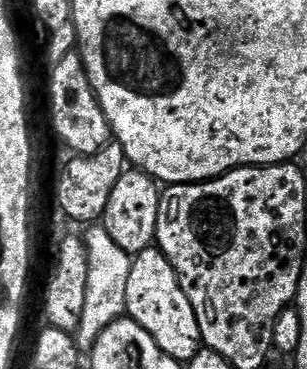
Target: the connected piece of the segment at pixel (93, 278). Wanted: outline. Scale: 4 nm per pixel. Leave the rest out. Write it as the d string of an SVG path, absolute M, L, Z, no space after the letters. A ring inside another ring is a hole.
M91 225L86 228L85 242L88 253L88 285L85 290L85 307L81 310L79 327L74 331L75 340L80 352L90 352L95 346L97 337L109 329L117 320L124 318L125 288L129 286L129 269L132 256L128 255L102 225Z

